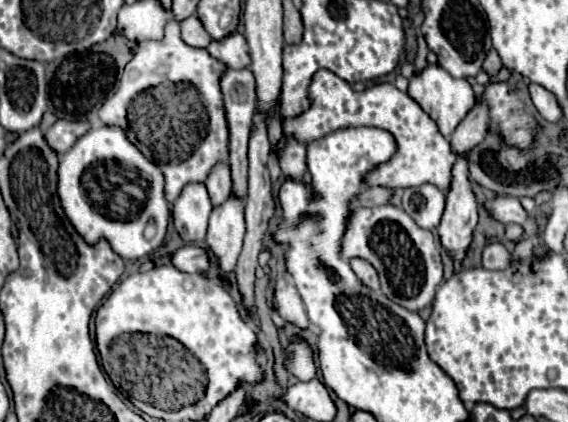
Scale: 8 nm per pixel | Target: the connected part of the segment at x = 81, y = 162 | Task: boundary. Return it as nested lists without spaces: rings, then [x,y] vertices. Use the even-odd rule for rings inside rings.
[[[101,125],[99,129],[87,131],[87,135],[79,137],[77,143],[59,159],[59,199],[73,227],[79,231],[79,235],[83,235],[83,239],[87,239],[87,243],[95,243],[95,239],[105,237],[111,243],[113,251],[123,259],[139,259],[143,255],[149,255],[163,243],[167,235],[167,225],[171,221],[171,211],[163,195],[163,185],[165,185],[165,177],[159,171],[159,167],[151,163],[127,139],[121,127]],[[149,217],[157,219],[157,235],[153,239],[145,239],[143,235]]]

